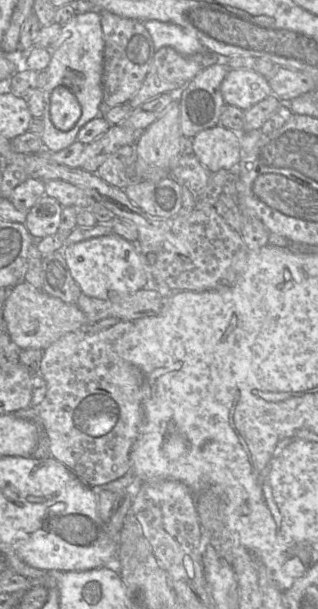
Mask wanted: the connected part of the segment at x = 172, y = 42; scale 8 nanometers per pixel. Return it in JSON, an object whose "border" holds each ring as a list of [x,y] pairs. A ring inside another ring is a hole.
{"border":[[[157,20],[143,23],[152,37],[156,51],[162,47],[172,47],[180,54],[193,55],[205,49],[196,37],[178,25]]]}

